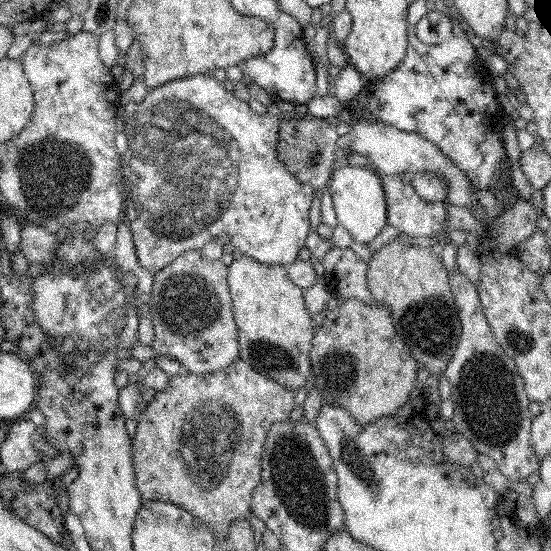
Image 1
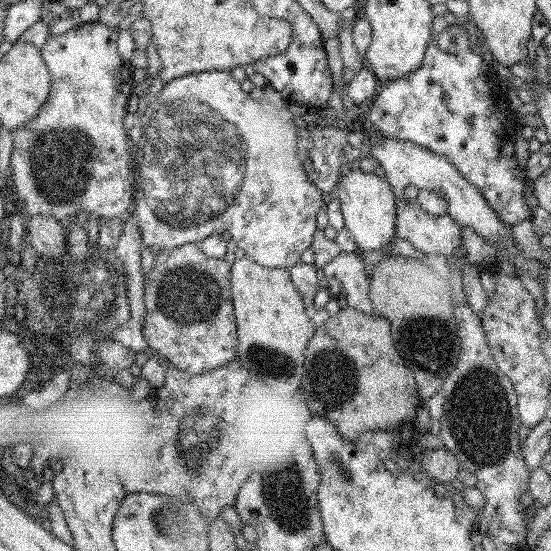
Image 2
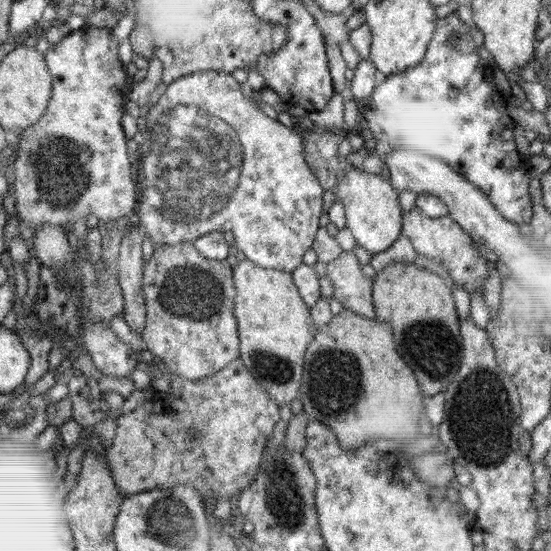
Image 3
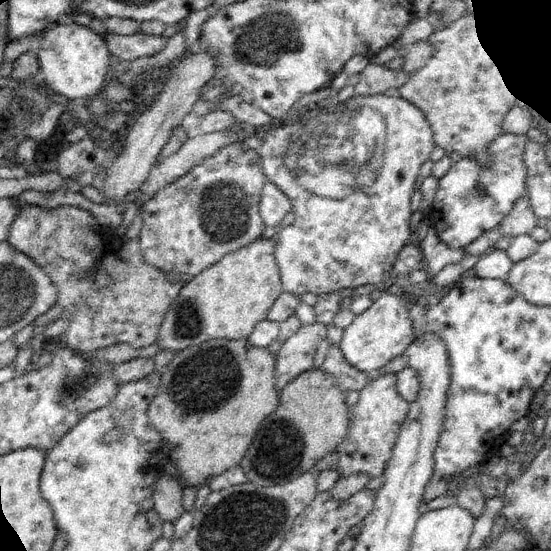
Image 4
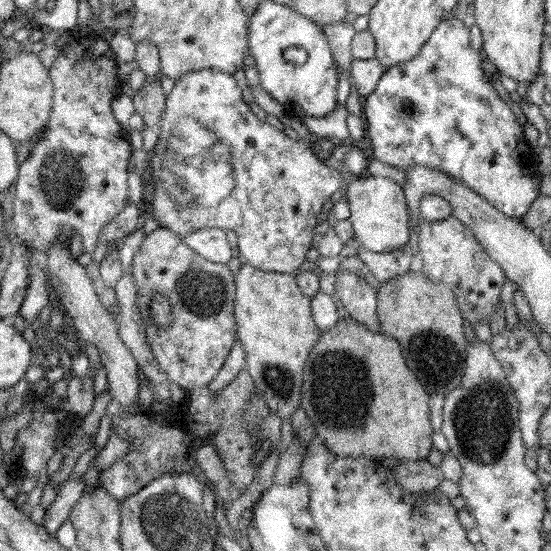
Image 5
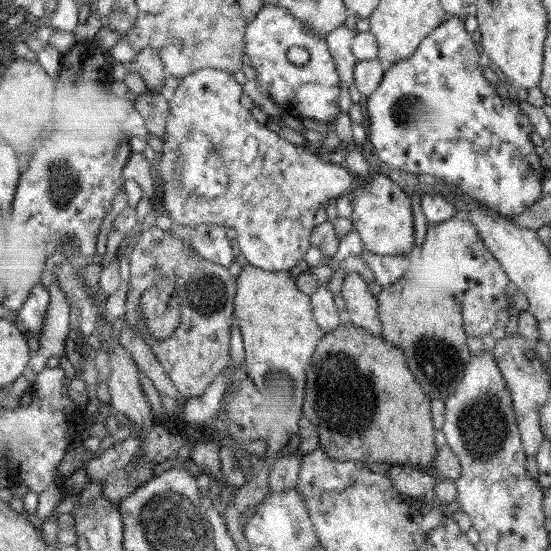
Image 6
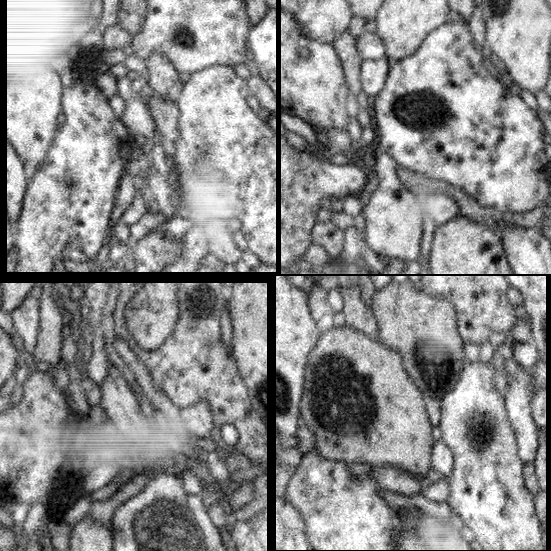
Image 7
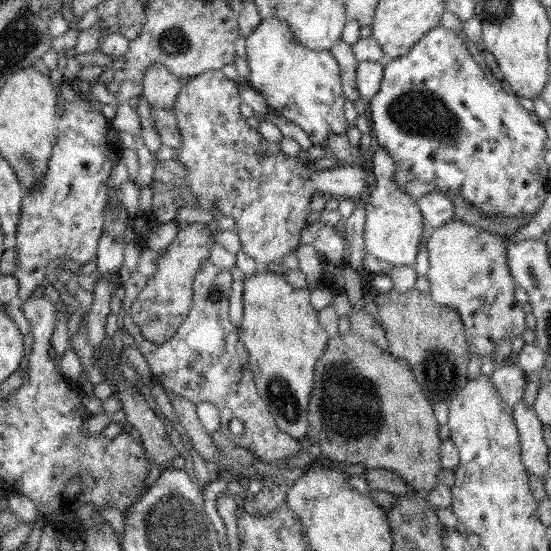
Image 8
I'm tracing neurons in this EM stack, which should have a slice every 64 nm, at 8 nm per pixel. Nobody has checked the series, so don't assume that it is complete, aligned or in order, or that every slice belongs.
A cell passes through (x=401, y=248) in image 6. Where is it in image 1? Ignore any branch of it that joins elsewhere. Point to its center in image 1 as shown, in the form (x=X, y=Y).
(x=359, y=199)

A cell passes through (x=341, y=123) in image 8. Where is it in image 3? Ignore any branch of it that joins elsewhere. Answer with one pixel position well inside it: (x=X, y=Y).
(x=299, y=72)

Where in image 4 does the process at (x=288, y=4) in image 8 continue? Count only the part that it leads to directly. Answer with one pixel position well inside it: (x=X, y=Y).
(x=544, y=192)

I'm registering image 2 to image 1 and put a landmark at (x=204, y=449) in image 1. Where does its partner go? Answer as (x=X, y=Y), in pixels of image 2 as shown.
(x=191, y=443)

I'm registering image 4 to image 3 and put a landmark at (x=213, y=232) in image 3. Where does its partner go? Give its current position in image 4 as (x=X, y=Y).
(x=286, y=200)

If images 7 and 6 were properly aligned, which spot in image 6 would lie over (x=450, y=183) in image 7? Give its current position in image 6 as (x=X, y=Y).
(x=445, y=185)

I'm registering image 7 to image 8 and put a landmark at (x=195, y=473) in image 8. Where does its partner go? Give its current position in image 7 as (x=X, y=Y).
(x=186, y=480)

